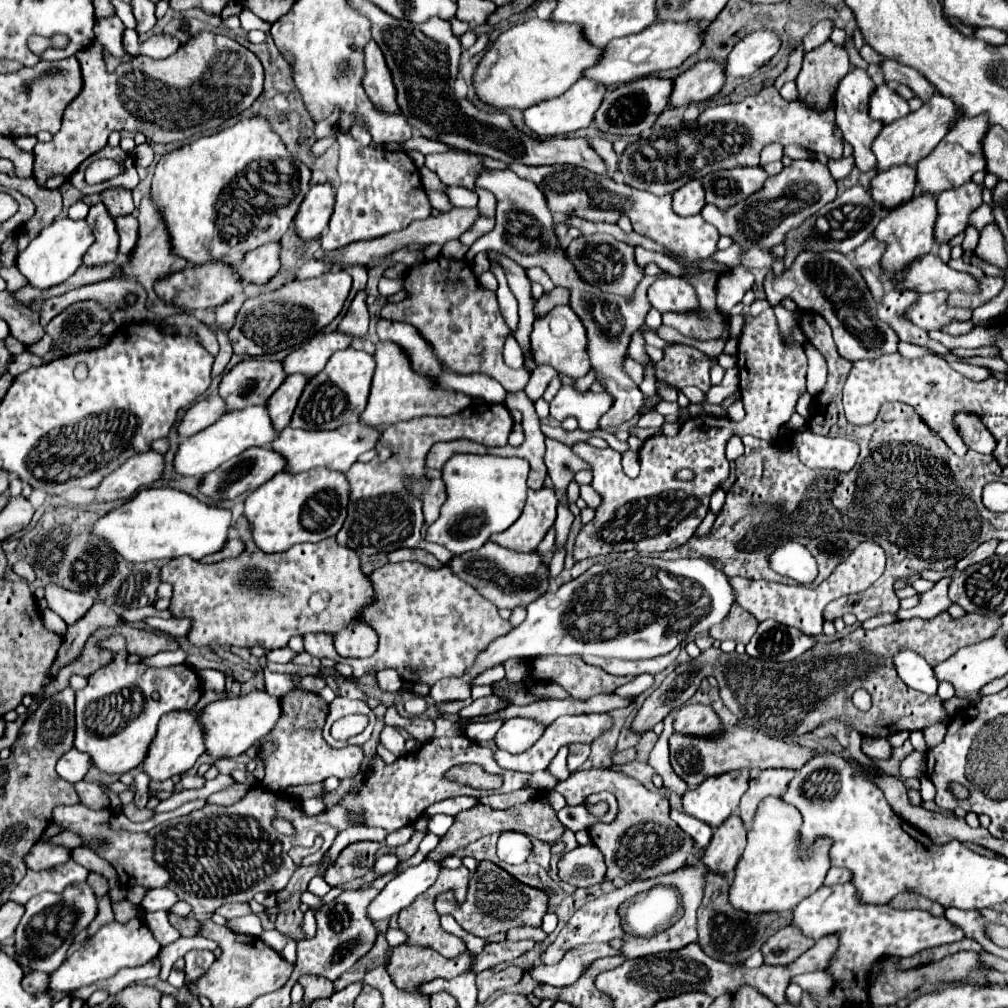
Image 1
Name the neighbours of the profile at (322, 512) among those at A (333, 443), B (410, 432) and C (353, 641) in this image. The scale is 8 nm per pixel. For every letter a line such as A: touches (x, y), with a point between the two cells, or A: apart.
A: touches (313, 468)
B: touches (346, 503)
C: touches (280, 551)

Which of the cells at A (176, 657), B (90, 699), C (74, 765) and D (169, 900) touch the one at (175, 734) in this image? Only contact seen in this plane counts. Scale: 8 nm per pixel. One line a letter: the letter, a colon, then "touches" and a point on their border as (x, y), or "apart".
A: apart
B: touches (156, 732)
C: apart
D: apart

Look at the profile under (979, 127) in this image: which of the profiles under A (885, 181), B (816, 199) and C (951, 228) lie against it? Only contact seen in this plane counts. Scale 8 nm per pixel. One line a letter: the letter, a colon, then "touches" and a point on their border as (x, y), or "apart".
A: touches (914, 176)
B: apart
C: touches (953, 188)

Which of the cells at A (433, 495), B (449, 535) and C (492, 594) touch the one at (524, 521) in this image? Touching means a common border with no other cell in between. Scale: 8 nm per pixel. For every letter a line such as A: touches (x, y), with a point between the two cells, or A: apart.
A: apart
B: touches (515, 520)
C: touches (510, 549)

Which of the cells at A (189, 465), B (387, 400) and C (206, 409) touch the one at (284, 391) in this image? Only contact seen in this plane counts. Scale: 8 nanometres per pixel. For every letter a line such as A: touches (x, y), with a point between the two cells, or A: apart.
A: touches (270, 420)
B: apart
C: apart

